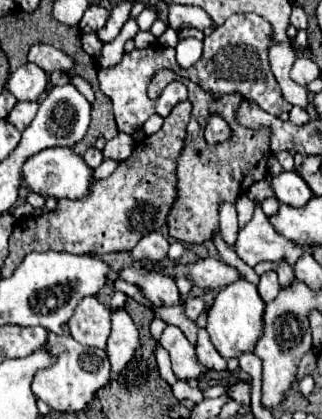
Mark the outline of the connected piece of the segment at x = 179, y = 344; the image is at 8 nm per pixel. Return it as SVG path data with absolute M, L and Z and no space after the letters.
M167 325L167 329L163 331L163 335L159 339L159 345L167 349L173 371L179 379L199 379L207 371L199 363L199 359L195 355L195 347L187 341L187 337L183 335L183 331L179 327Z

